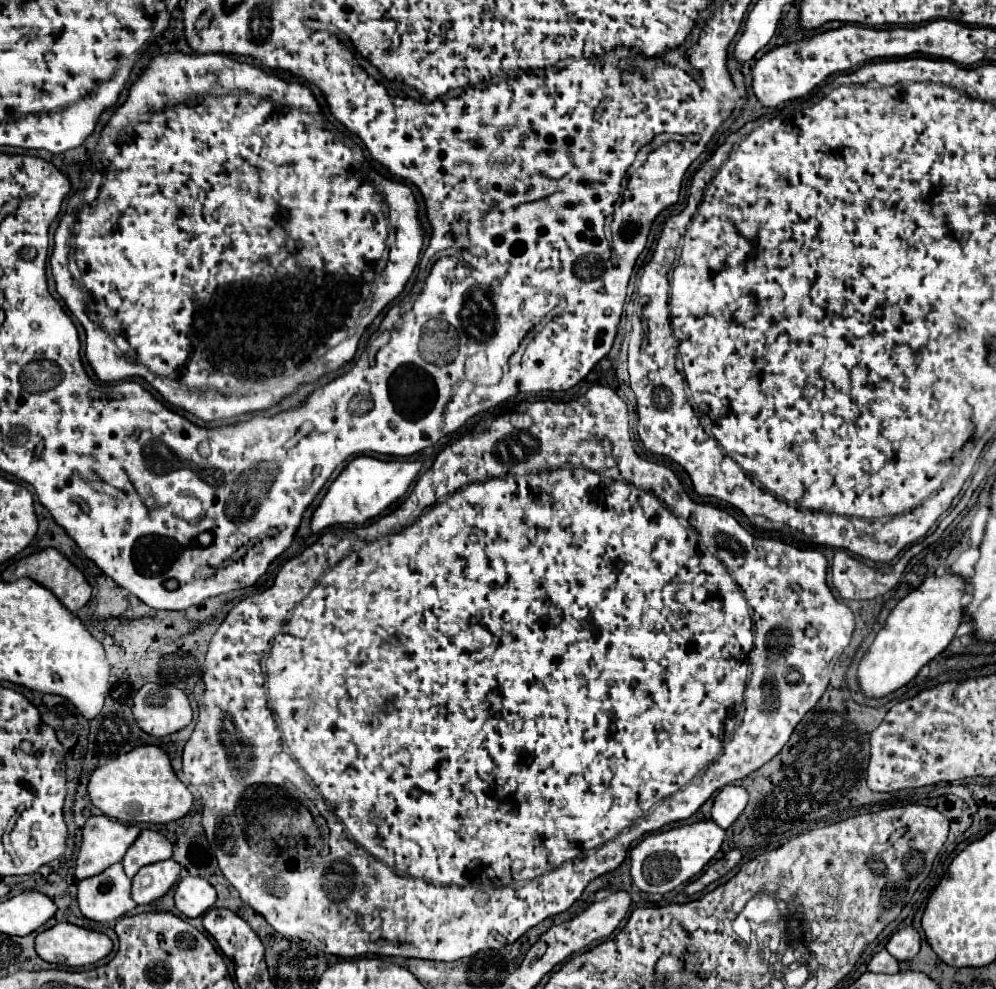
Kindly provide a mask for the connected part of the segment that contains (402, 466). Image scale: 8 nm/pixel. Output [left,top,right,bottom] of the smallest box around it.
[310,456,422,532]

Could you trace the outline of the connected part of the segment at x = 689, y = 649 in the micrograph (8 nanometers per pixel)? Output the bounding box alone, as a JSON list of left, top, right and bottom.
[182,386,854,962]

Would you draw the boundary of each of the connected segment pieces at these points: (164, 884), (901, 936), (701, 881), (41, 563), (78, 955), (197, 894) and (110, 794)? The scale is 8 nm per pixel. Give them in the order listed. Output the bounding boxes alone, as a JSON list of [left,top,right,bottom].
[[132,858,180,904],[886,926,920,960],[686,848,742,894],[14,548,92,612],[36,924,112,966],[174,876,216,918],[88,744,192,824]]

